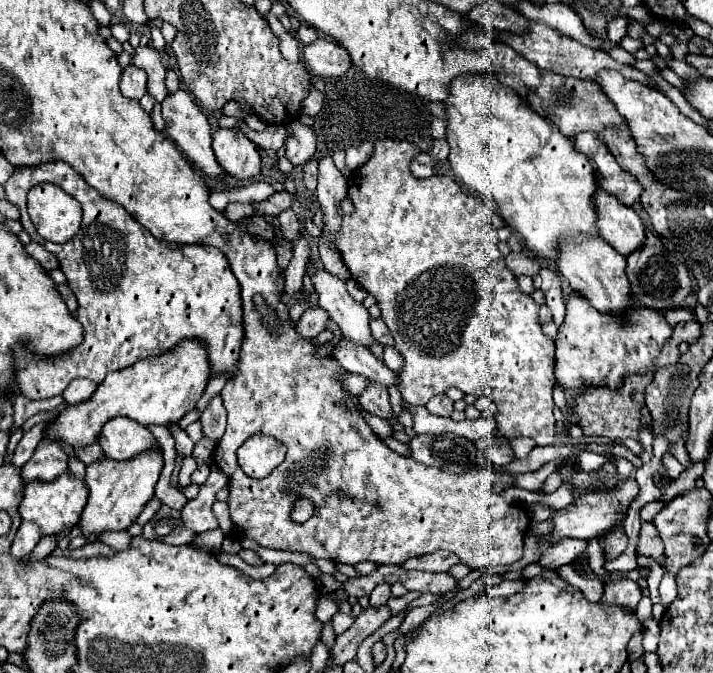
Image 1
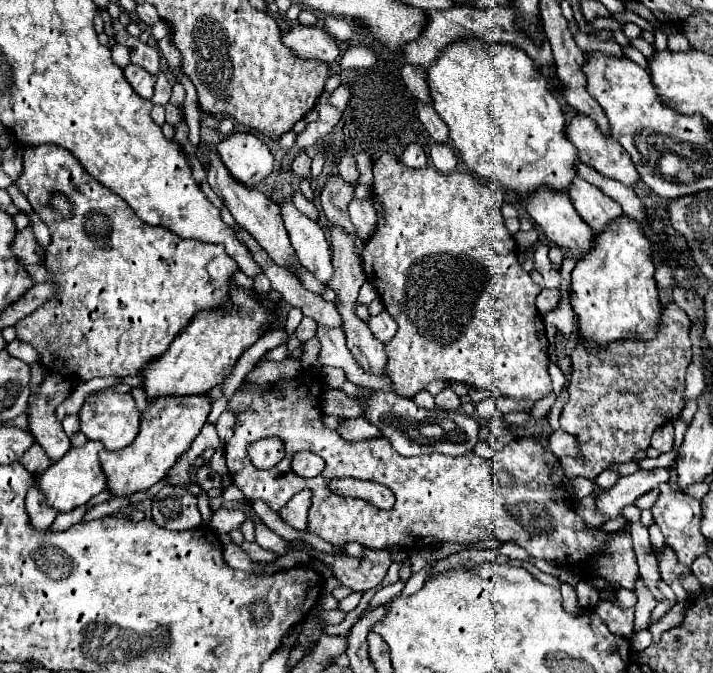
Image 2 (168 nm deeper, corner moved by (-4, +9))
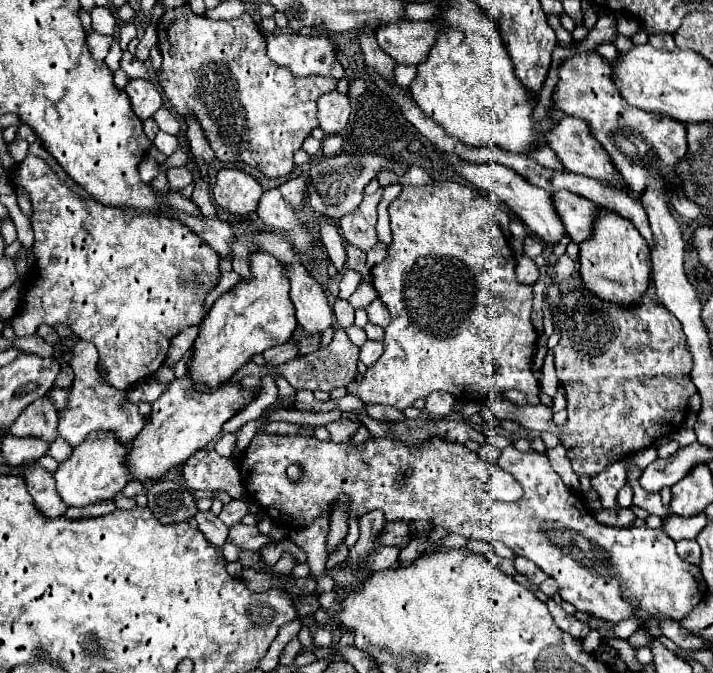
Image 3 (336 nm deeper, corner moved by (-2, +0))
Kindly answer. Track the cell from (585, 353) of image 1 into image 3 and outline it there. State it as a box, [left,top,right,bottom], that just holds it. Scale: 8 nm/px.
[580,208,650,304]

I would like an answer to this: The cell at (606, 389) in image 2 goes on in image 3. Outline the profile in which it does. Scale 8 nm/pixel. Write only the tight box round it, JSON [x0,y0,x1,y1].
[486,288,696,476]

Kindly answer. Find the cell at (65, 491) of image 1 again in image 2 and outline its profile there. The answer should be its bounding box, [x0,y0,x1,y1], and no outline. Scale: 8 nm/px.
[36,441,106,513]

